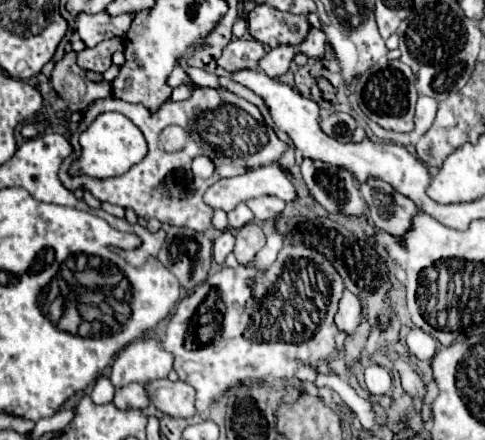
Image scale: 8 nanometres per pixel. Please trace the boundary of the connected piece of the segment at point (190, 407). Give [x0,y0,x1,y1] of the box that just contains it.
[146,379,196,417]

